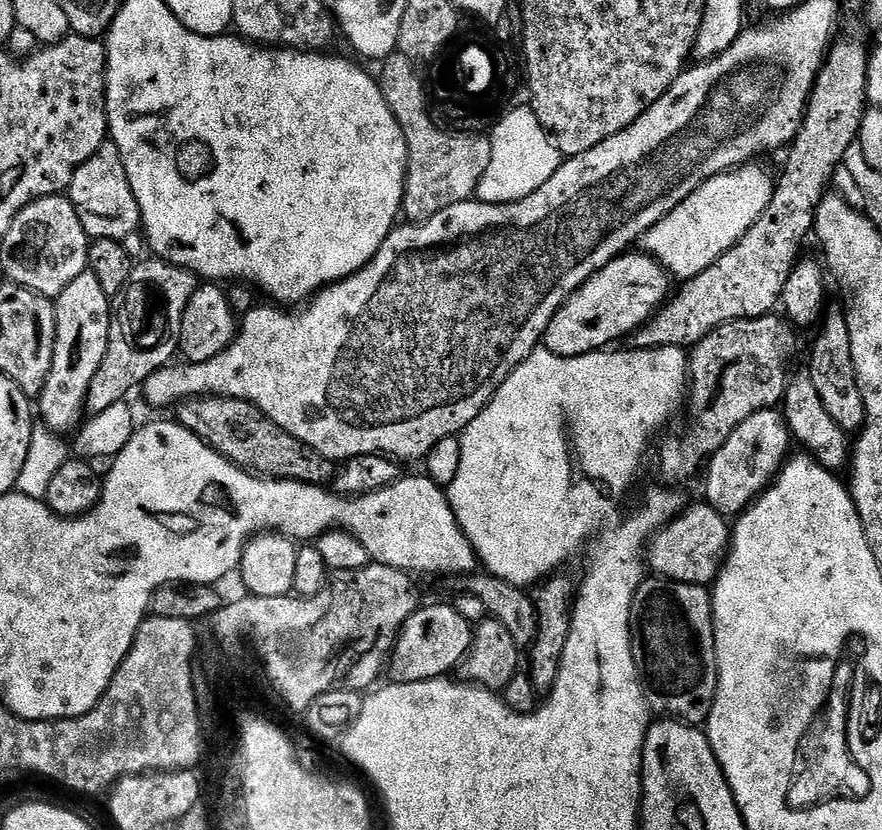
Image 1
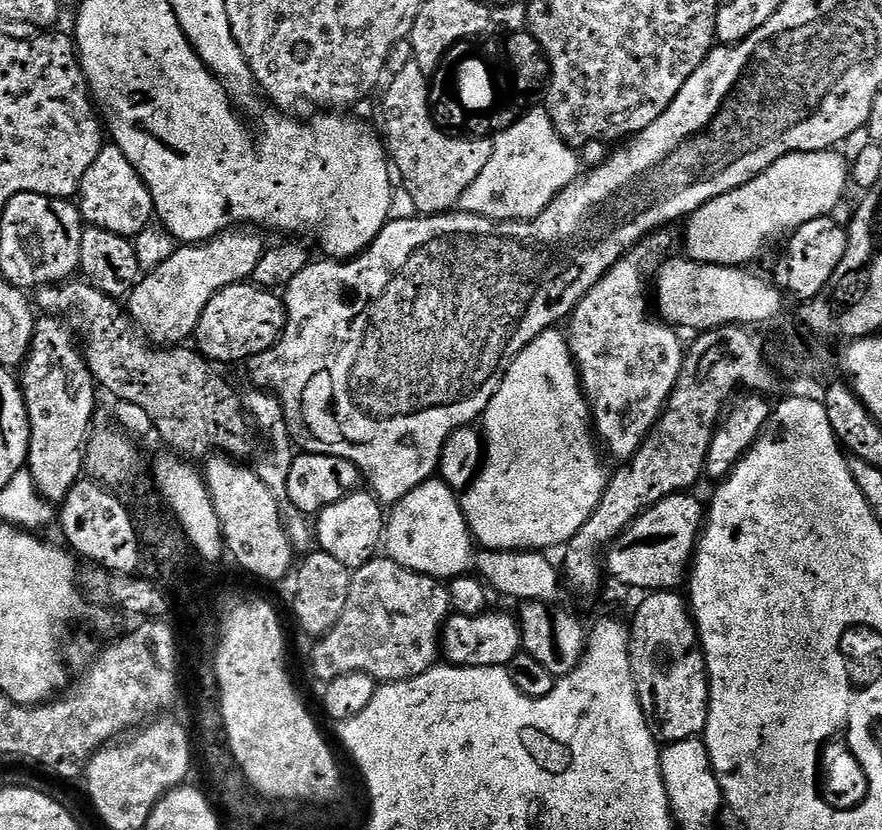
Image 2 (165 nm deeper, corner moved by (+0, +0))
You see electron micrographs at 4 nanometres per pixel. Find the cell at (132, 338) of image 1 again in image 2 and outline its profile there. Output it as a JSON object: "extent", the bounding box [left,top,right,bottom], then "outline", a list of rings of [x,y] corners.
{"extent":[126,230,266,346],"outline":[[[229,230],[203,244],[177,247],[171,258],[147,273],[127,297],[126,311],[132,323],[156,346],[180,346],[191,341],[210,298],[218,290],[247,281],[254,274],[266,243],[252,232],[255,231]]]}

